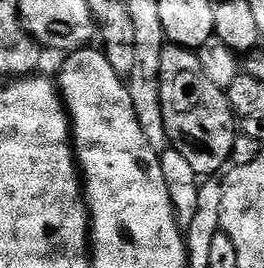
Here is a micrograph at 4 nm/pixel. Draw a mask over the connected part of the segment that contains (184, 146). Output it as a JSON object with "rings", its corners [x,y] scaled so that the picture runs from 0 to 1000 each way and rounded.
{"rings":[[[629,164],[606,216],[606,384],[617,392],[617,444],[652,552],[693,575],[750,660],[792,668],[826,657],[822,646],[879,597],[905,459],[848,328],[803,313],[784,295],[735,187],[670,164]]]}

